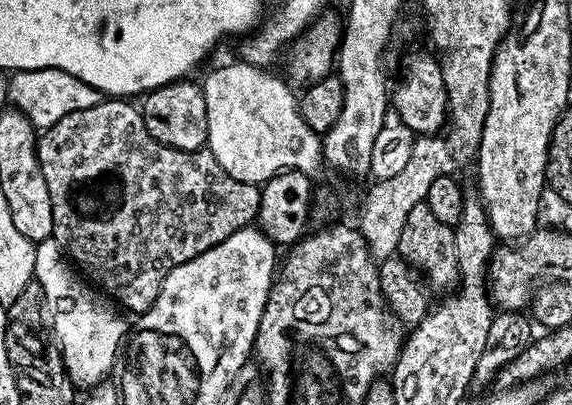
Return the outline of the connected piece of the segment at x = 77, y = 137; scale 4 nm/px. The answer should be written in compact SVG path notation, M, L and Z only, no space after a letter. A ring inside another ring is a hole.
M107 97L101 103L93 105L92 108L69 113L68 116L62 117L56 124L38 136L37 146L41 173L45 173L45 185L49 185L49 201L53 205L54 239L63 247L68 260L100 292L108 291L116 299L114 302L120 308L128 307L129 310L135 311L134 313L142 313L153 305L153 301L157 301L157 293L161 289L165 277L169 277L169 273L173 273L173 269L177 269L177 265L185 265L185 261L193 261L193 257L197 257L201 253L213 249L221 241L225 241L225 237L237 233L242 227L250 227L256 222L259 213L260 188L254 183L242 183L231 177L207 149L182 151L161 145L151 136L149 129L145 129L142 110L136 104L134 107L131 103L134 102L123 97Z

